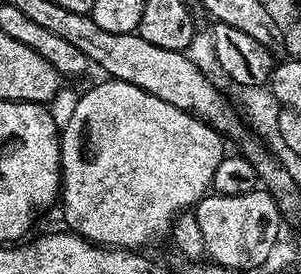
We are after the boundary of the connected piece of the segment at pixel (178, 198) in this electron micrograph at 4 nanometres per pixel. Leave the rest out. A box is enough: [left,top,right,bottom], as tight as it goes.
[60,79,224,251]

